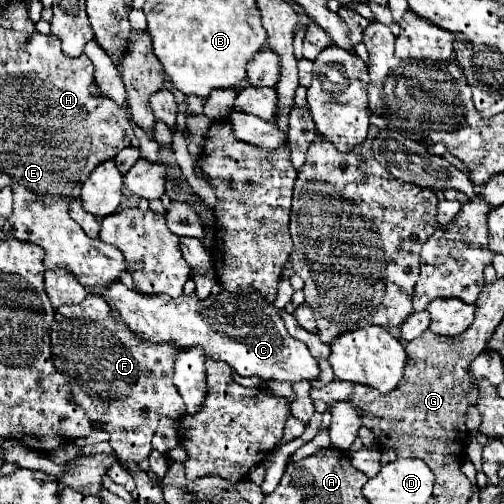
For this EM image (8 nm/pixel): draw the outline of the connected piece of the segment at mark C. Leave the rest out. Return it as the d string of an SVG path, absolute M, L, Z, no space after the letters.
M113 282L101 294L109 308L117 310L123 322L143 340L149 342L175 342L177 346L201 346L205 358L227 362L241 376L261 376L263 380L297 382L315 380L319 376L317 360L309 354L307 346L289 336L281 310L267 302L257 290L245 294L231 294L221 290L217 296L199 300L195 294L171 298L167 294L147 296L129 290L123 282Z

